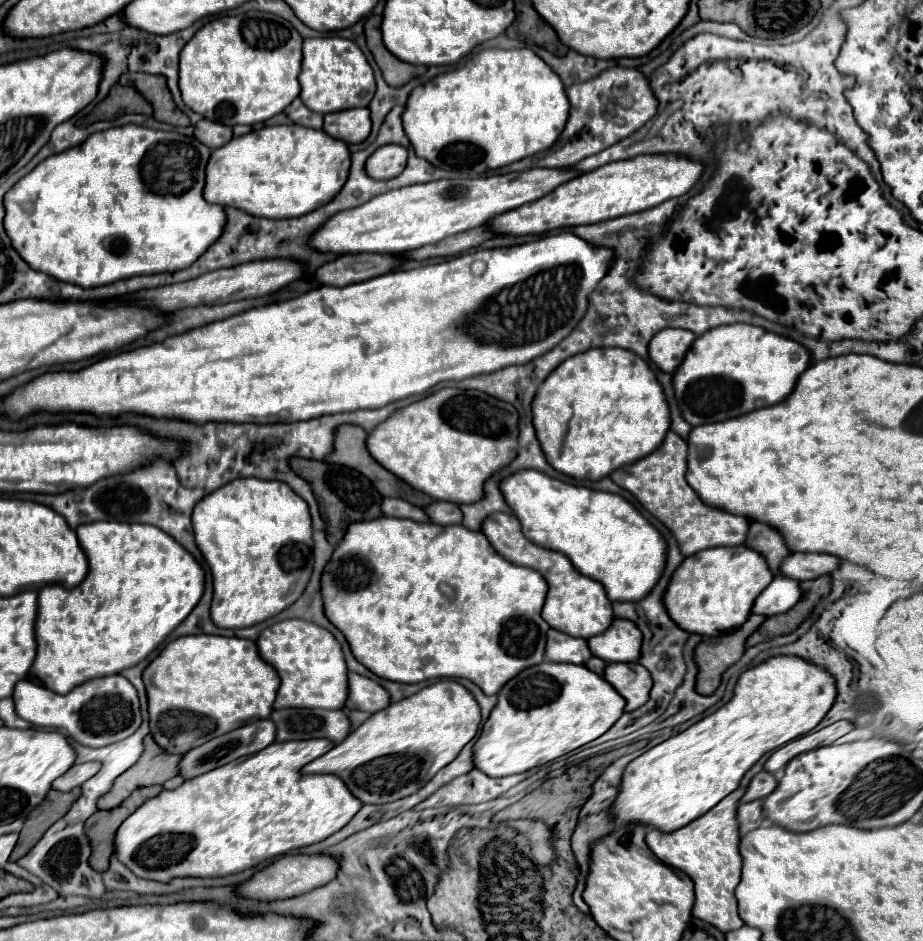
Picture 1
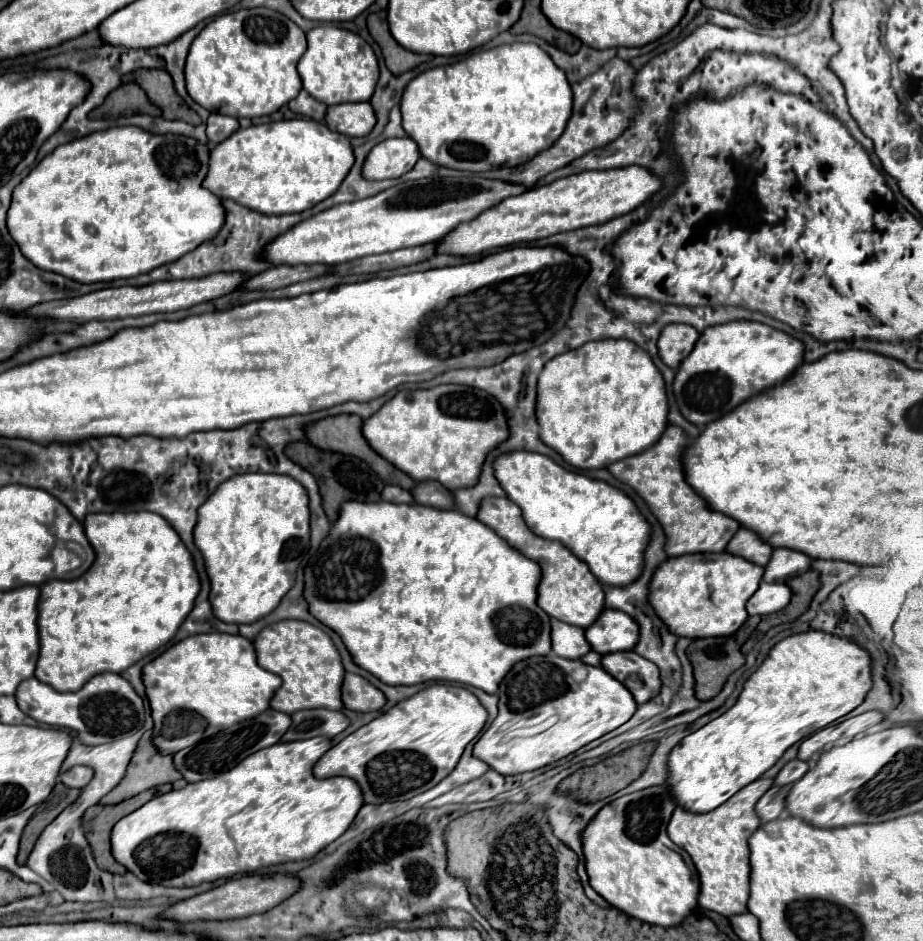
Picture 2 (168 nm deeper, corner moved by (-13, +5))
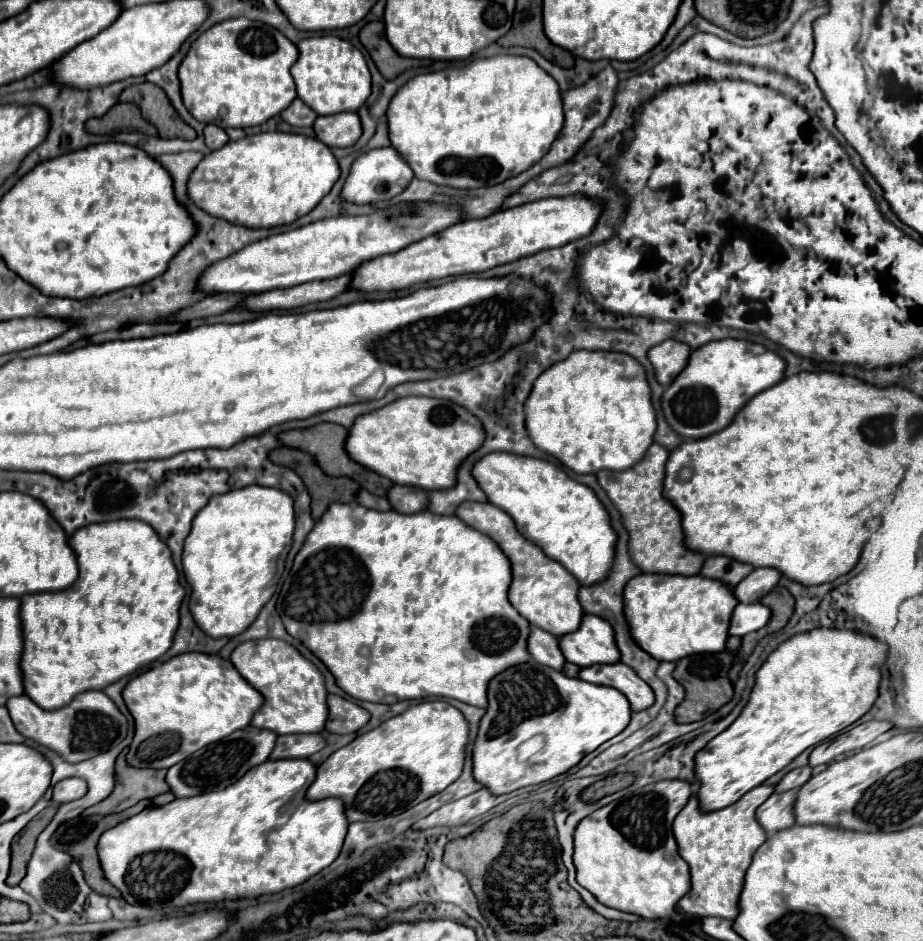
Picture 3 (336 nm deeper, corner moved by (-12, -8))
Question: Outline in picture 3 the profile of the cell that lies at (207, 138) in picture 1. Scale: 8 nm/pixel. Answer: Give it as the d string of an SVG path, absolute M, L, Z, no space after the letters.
M213 124L205 126L203 136L205 136L205 146L209 150L217 150L217 148L221 148L221 146L225 146L229 142L227 132L223 128L219 128L219 126L213 126Z

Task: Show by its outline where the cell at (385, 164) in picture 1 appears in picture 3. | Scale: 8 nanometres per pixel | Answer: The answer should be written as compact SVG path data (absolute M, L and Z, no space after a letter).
M375 148L365 152L363 156L359 156L353 166L351 166L351 174L345 180L343 186L343 200L355 202L355 204L369 204L369 202L379 202L379 200L391 200L393 196L401 194L409 182L413 180L413 170L409 168L409 164L405 162L405 158L393 148Z

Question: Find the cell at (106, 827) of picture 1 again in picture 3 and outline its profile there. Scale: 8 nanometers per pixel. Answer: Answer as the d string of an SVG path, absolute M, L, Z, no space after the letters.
M143 800L143 802L135 804L133 808L123 810L123 812L119 812L119 814L109 814L109 816L79 816L79 818L73 818L73 820L65 822L65 824L63 824L55 834L53 834L51 842L53 842L53 846L55 846L55 848L59 848L59 846L61 846L61 850L69 852L69 854L71 854L71 856L81 864L81 868L83 868L83 872L85 872L85 880L87 880L87 884L89 884L95 892L99 892L99 894L103 894L103 896L119 898L119 896L121 896L121 892L119 892L113 884L109 884L109 880L105 878L103 868L101 868L101 864L99 864L99 856L97 856L97 842L99 842L99 836L101 836L105 830L109 830L109 828L113 828L113 826L117 826L117 824L125 822L127 818L131 818L131 816L139 814L141 810L149 808L151 804L153 804L151 800Z

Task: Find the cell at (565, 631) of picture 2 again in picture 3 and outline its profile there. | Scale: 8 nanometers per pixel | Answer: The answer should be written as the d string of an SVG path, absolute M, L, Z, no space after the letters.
M538 627L531 628L529 652L535 662L556 670L562 669L566 662L559 647L559 639Z

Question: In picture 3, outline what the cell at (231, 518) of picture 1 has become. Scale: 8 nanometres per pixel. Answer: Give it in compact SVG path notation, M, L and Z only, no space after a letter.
M245 486L239 490L231 490L227 494L213 496L209 504L195 516L191 532L185 540L183 552L183 570L187 580L193 586L191 594L191 614L199 628L211 638L231 638L257 618L263 604L267 604L279 584L281 572L285 570L285 560L293 544L295 532L295 516L293 516L293 498L287 492L277 488L263 488L263 486Z

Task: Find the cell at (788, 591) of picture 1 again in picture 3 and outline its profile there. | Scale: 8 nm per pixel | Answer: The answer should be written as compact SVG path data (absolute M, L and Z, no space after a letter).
M757 602L757 604L739 604L733 612L729 634L745 636L749 632L755 632L755 630L763 628L769 622L769 618L771 618L771 610L761 602Z

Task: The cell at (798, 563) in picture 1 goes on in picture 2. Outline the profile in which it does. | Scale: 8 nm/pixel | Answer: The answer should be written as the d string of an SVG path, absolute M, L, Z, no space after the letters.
M774 549L770 563L764 567L762 581L772 583L772 581L790 579L794 575L810 571L810 563L812 563L810 557L796 553L792 549Z

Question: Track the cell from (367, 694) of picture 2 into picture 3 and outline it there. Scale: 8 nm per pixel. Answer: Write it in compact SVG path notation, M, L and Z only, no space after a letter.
M331 694L327 698L327 704L329 704L329 718L327 718L325 728L335 734L357 732L371 718L371 714L365 708L361 708L359 704L351 702L343 696L337 696L337 694Z

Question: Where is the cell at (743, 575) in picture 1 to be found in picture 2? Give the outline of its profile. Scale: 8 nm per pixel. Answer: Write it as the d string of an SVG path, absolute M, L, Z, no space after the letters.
M698 553L698 555L680 555L668 557L666 563L654 571L648 585L648 603L662 623L676 637L730 637L740 625L746 621L746 601L752 597L762 579L762 567L754 567L754 563L746 563L746 559L738 559L736 555L726 553Z

